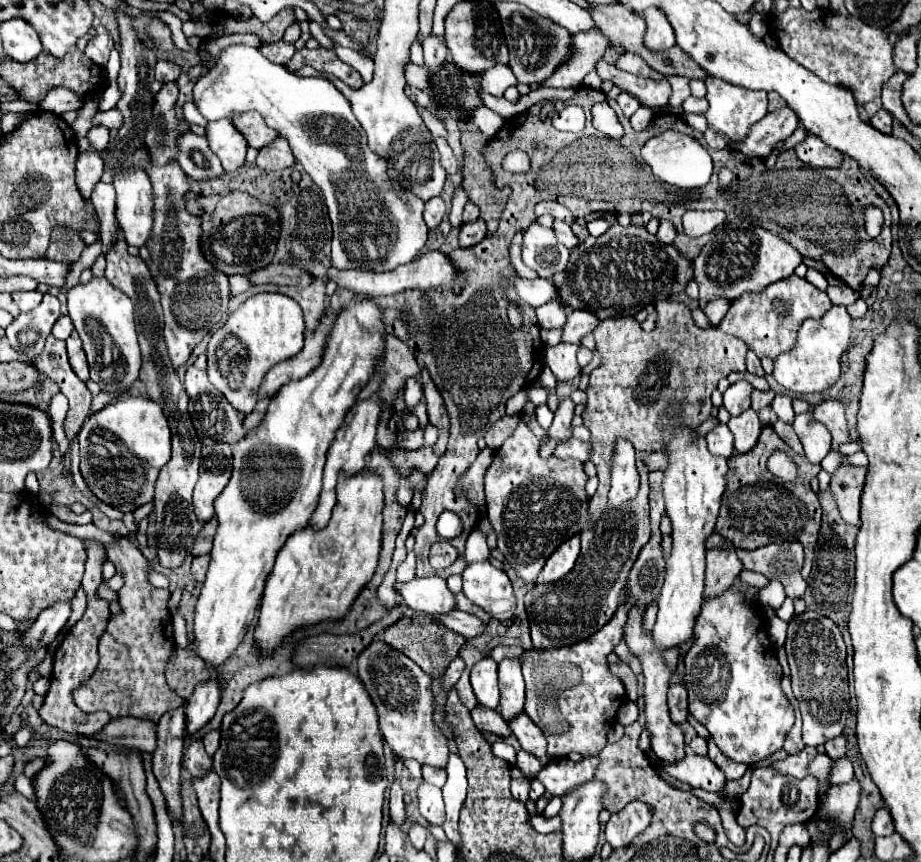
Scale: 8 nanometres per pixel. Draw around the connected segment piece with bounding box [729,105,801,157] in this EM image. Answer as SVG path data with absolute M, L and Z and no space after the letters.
M787 105L775 113L767 113L759 123L753 125L749 137L741 143L729 143L733 151L745 153L747 157L767 157L777 141L785 141L801 127L801 121Z

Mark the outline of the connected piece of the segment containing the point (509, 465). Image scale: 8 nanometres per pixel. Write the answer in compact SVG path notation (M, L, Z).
M519 423L515 433L495 451L495 459L485 475L485 497L487 497L487 517L497 533L497 547L505 555L505 561L523 577L529 585L533 585L549 559L549 555L575 533L581 533L587 523L589 497L585 493L587 475L583 471L583 463L579 459L559 461L553 455L543 459L537 453L537 437L525 423Z

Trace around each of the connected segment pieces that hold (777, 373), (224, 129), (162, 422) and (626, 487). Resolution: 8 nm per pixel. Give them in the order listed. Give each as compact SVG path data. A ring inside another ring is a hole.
M835 305L821 319L807 319L799 327L797 347L783 353L775 361L773 377L787 391L797 394L821 393L833 387L839 379L839 357L849 347L851 337L851 317L843 305Z
M231 119L209 123L207 141L209 141L209 147L215 151L215 155L221 159L223 169L227 173L237 171L245 165L245 151L249 145L245 137L235 129Z
M125 395L91 415L79 431L81 475L103 503L129 513L153 499L155 481L171 457L171 431L161 407L147 397Z
M621 439L617 441L617 451L613 455L613 473L606 513L635 499L637 491L639 491L639 475L635 469L635 449L629 441Z

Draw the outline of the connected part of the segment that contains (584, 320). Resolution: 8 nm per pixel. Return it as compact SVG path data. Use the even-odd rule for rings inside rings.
M573 311L567 317L567 323L563 327L563 341L567 343L579 343L583 335L591 333L597 327L599 319L595 315L589 315L589 311Z

